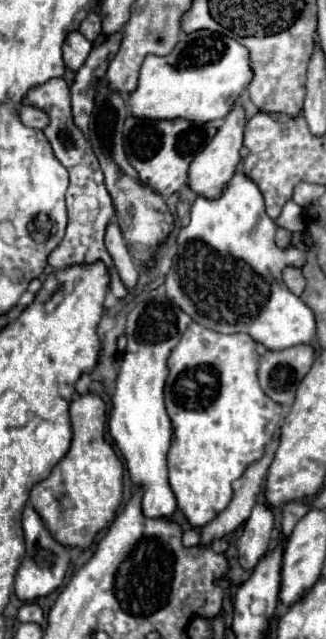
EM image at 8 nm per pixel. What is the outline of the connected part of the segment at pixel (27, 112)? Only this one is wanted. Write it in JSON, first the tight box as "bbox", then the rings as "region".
{"bbox":[20,105,48,129],"region":[[[22,105],[20,107],[20,119],[24,125],[34,127],[34,129],[44,129],[48,125],[48,115],[34,105]]]}

